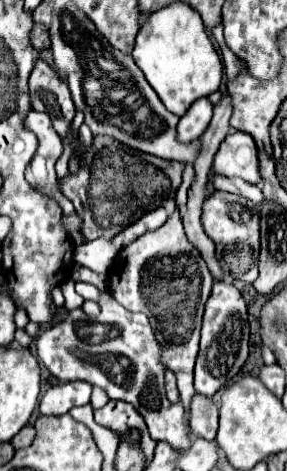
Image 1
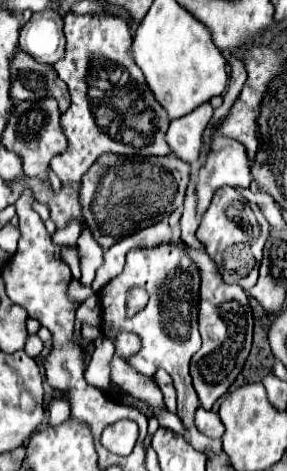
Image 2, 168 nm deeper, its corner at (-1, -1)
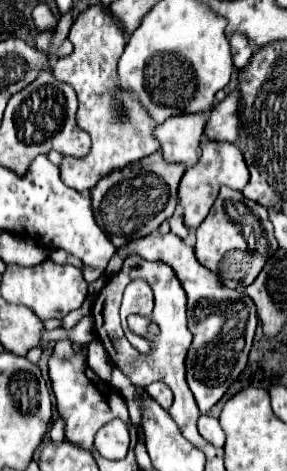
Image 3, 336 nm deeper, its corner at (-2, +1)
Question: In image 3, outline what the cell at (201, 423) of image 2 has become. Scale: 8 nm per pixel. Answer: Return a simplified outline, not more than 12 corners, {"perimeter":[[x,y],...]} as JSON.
{"perimeter":[[200,416],[198,432],[214,446],[224,446],[218,418]]}

